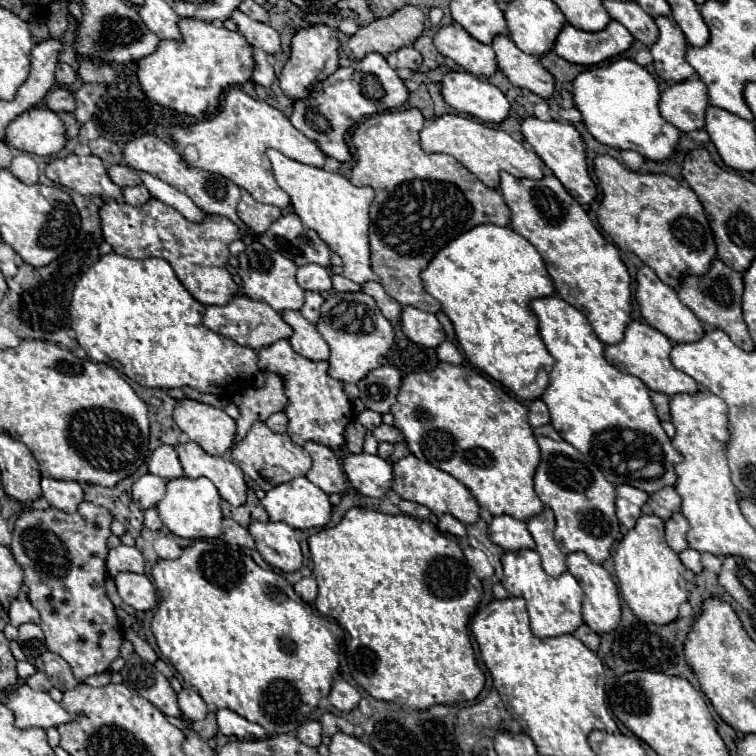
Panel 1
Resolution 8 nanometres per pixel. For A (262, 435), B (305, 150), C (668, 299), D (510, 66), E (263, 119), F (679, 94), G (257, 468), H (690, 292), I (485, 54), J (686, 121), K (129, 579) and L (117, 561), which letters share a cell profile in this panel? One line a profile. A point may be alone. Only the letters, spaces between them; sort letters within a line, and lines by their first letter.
A G
B E
C
D
F J
H
I
K
L

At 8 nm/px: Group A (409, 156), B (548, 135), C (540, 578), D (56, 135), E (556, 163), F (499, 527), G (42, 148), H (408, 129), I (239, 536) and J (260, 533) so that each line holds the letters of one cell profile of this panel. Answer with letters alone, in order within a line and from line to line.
A H
B E
C
D G
F
I
J

